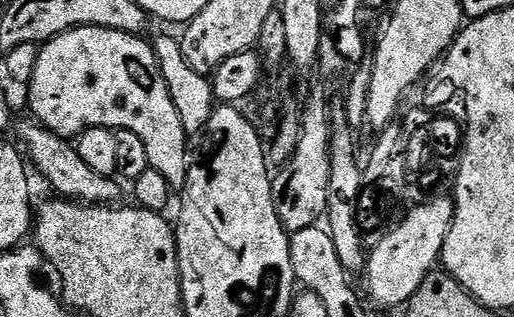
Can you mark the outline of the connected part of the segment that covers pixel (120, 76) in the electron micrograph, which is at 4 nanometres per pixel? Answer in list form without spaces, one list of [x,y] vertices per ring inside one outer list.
[[[72,28],[70,32],[64,32],[61,36],[53,37],[52,40],[48,41],[38,51],[35,74],[27,85],[27,91],[29,91],[29,108],[33,111],[32,119],[36,123],[42,124],[44,128],[50,128],[56,136],[76,138],[89,128],[111,128],[117,132],[130,132],[138,136],[143,142],[143,146],[147,150],[147,158],[149,159],[149,166],[151,168],[154,168],[159,174],[163,174],[163,178],[167,178],[170,186],[184,185],[185,176],[189,173],[191,163],[191,157],[189,157],[190,137],[183,126],[179,110],[175,110],[175,102],[167,90],[167,82],[161,73],[161,63],[157,60],[157,53],[154,52],[153,45],[148,39],[145,41],[145,38],[141,36],[128,36],[126,32],[116,32],[110,28]]]

